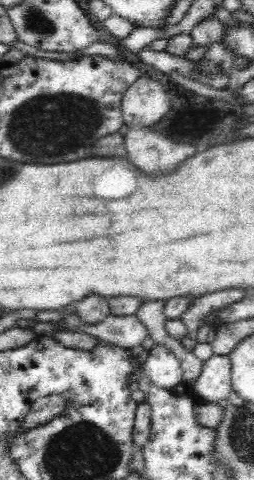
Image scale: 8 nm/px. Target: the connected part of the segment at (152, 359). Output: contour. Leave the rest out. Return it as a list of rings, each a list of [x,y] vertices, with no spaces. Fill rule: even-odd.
[[[155,344],[148,352],[142,369],[149,381],[157,387],[177,392],[185,387],[185,377],[179,360],[165,346]]]

